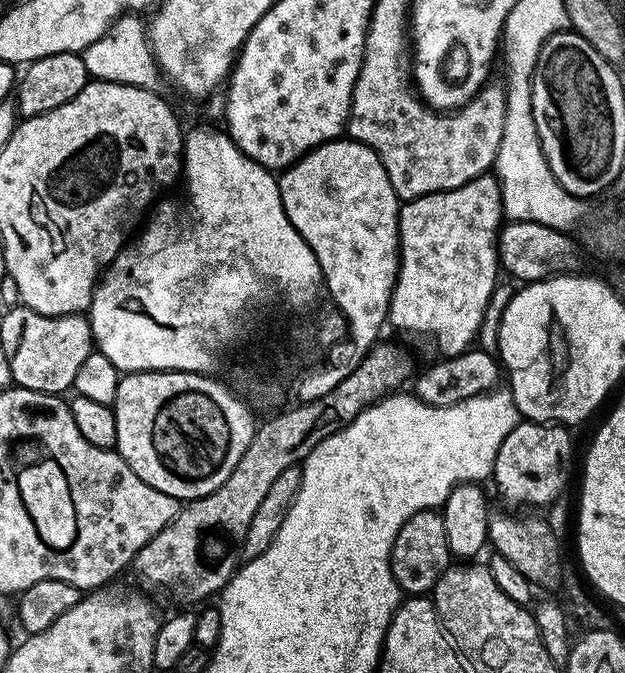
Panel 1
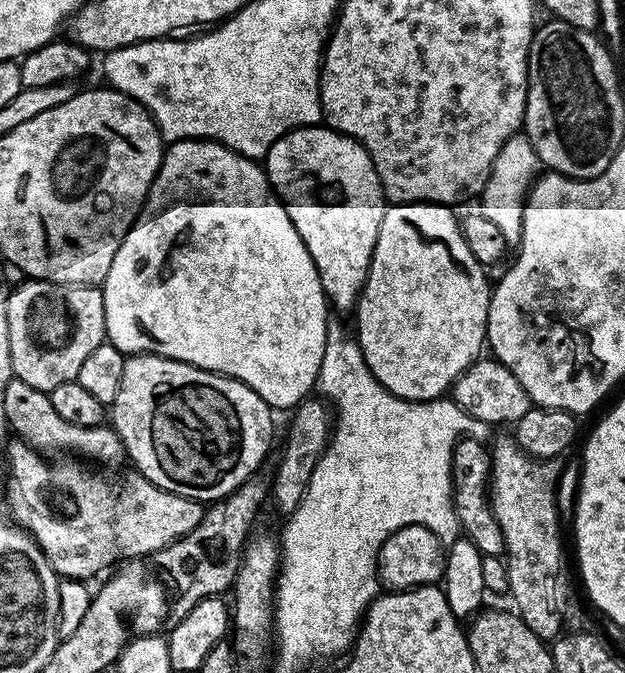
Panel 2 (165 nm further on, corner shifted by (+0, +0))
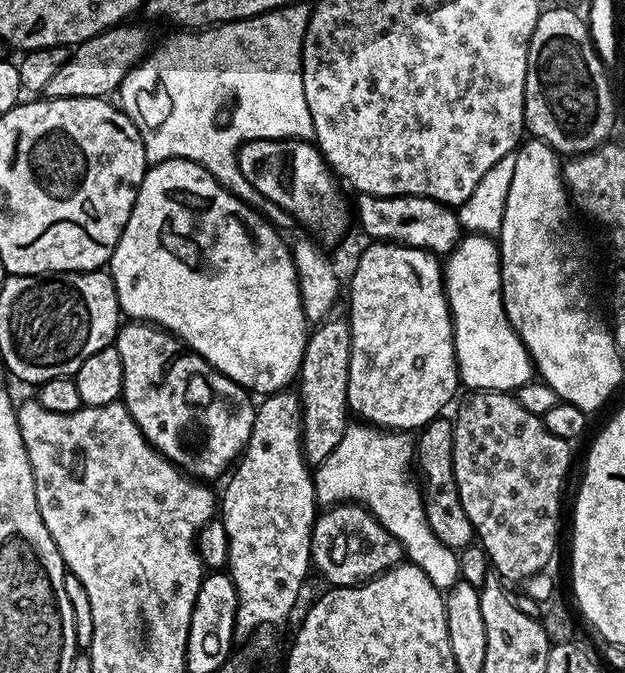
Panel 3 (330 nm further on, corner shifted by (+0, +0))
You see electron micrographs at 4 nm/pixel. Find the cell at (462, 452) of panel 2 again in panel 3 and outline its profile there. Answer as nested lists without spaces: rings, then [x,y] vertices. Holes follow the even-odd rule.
[[[444,419],[431,420],[426,427],[419,429],[418,439],[414,444],[414,456],[418,461],[418,472],[424,475],[422,495],[426,510],[426,522],[430,526],[434,538],[438,538],[438,542],[442,542],[447,548],[459,550],[467,548],[469,544],[473,543],[474,533],[470,518],[466,518],[466,510],[462,510],[462,498],[458,494],[458,486],[454,478],[454,466],[452,465],[453,421]]]

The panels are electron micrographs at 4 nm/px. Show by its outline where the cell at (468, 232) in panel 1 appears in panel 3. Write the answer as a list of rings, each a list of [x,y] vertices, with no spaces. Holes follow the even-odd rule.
[[[372,242],[367,246],[352,272],[352,289],[346,292],[346,319],[352,331],[348,410],[369,426],[411,433],[437,419],[455,398],[456,388],[461,387],[442,264],[426,248],[391,242]]]

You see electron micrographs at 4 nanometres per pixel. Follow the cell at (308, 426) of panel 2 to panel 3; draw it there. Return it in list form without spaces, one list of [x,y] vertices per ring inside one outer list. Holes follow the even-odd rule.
[[[333,314],[327,320],[321,320],[311,329],[308,345],[302,358],[298,377],[298,395],[302,414],[302,450],[304,460],[309,466],[318,466],[334,454],[334,446],[342,442],[346,430],[350,427],[348,410],[348,387],[350,386],[350,350],[352,349],[352,331],[343,315]]]

